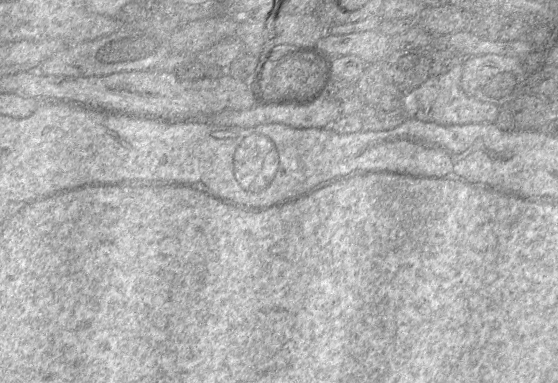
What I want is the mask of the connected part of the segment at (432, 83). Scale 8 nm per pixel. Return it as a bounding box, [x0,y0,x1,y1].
[402,64,500,126]

